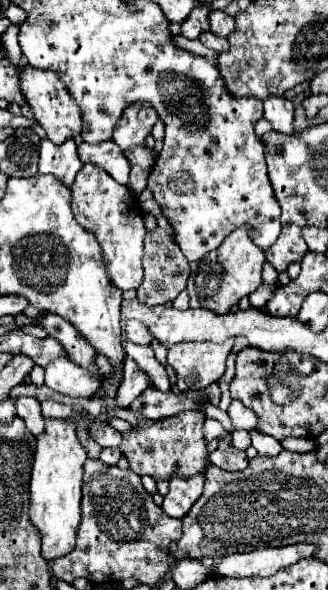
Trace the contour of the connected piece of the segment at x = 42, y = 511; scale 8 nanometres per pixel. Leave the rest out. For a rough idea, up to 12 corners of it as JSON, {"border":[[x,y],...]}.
{"border":[[45,420],[31,520],[45,560],[75,546],[87,450],[73,420]]}

